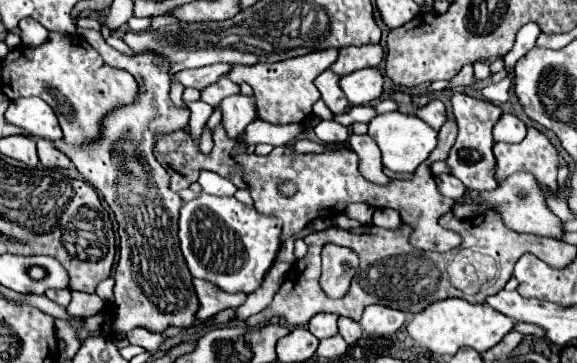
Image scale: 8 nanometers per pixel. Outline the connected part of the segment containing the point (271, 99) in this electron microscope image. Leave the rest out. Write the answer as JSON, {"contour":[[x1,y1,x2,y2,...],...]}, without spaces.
{"contour":[[324,49,318,53,278,61,278,63,256,63,256,65,232,65,232,69,224,75,234,83,248,83,256,97,258,117,272,125,288,125,302,123,310,113,312,105,320,99,318,89,314,87,314,77,326,71,338,57,338,49]]}

